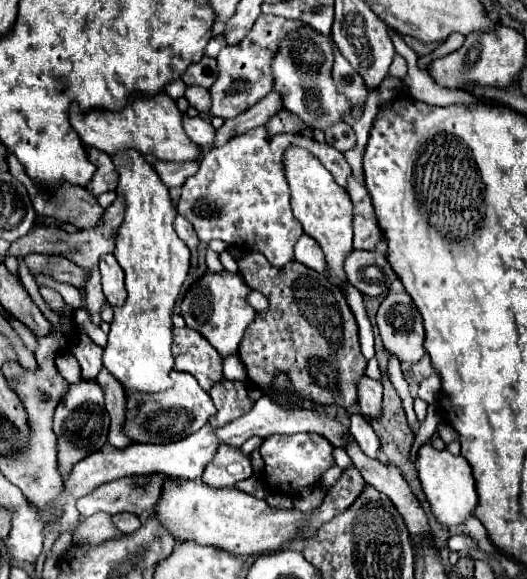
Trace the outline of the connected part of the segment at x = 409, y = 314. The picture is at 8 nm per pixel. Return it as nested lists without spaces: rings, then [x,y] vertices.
[[[391,288],[387,298],[381,302],[381,306],[377,310],[377,328],[381,332],[381,340],[383,340],[385,350],[391,352],[393,356],[397,356],[401,362],[415,364],[423,358],[423,354],[425,354],[425,348],[423,348],[423,342],[425,342],[423,318],[419,314],[419,310],[415,308],[411,296],[403,288],[399,288],[399,290]]]

